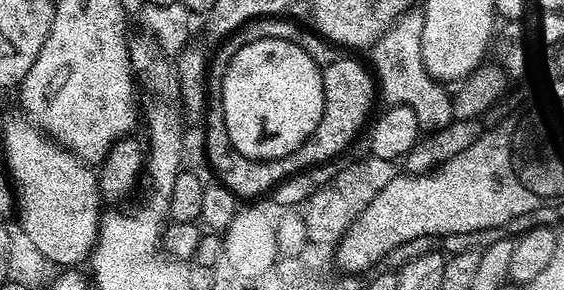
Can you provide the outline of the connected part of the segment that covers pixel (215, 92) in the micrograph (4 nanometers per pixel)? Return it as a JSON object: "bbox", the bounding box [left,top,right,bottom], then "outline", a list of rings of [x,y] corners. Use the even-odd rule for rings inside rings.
{"bbox":[203,16,363,202],"outline":[[[262,16],[255,20],[248,20],[246,24],[239,26],[232,34],[226,36],[224,40],[216,45],[217,53],[214,56],[212,53],[211,59],[207,64],[205,102],[203,105],[203,113],[205,112],[205,156],[209,159],[210,170],[217,175],[216,183],[233,192],[237,198],[245,202],[253,202],[266,194],[272,193],[277,185],[282,184],[284,180],[290,180],[292,176],[298,176],[303,170],[336,161],[341,156],[337,148],[341,148],[344,153],[348,153],[355,144],[355,142],[349,139],[349,136],[357,140],[363,132],[360,128],[319,128],[315,126],[315,130],[305,139],[303,146],[291,150],[291,154],[287,154],[283,158],[275,158],[274,160],[252,160],[243,154],[239,154],[239,150],[235,150],[235,146],[230,142],[229,135],[225,129],[225,115],[221,109],[221,79],[231,62],[231,58],[235,58],[235,54],[239,54],[239,50],[243,50],[243,46],[247,46],[251,42],[259,42],[263,38],[277,38],[277,19],[277,16]]]}

